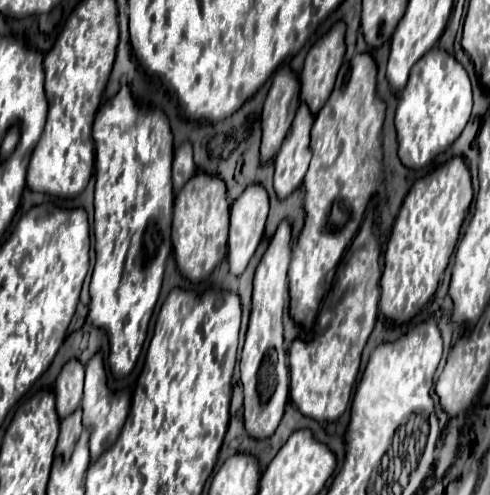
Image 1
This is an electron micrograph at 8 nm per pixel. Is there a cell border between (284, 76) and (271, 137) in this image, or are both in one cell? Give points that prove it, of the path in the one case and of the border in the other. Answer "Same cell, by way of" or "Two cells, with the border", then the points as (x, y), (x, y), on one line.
Same cell, by way of (287, 96), (279, 130), (272, 137)

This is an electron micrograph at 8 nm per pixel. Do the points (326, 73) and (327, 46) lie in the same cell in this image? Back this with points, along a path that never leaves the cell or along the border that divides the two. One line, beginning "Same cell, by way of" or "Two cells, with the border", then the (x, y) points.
Same cell, by way of (328, 71), (323, 64)

